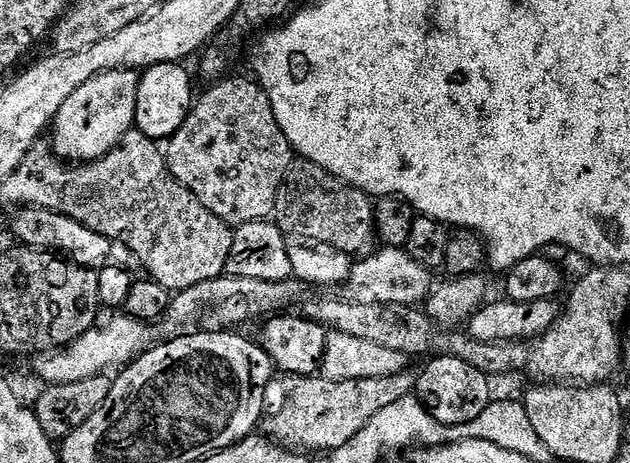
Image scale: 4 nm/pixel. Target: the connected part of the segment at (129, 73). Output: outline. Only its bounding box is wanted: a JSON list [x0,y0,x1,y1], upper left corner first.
[54,69,140,161]

